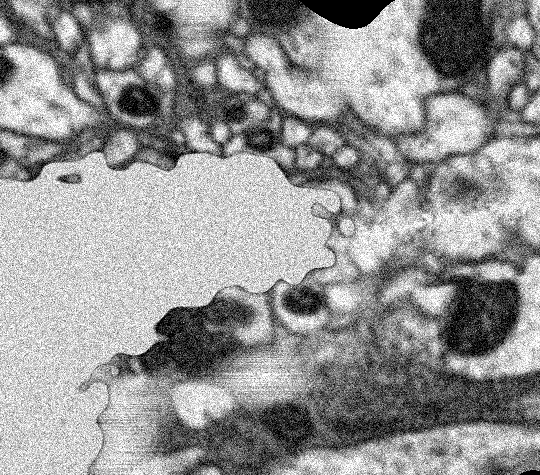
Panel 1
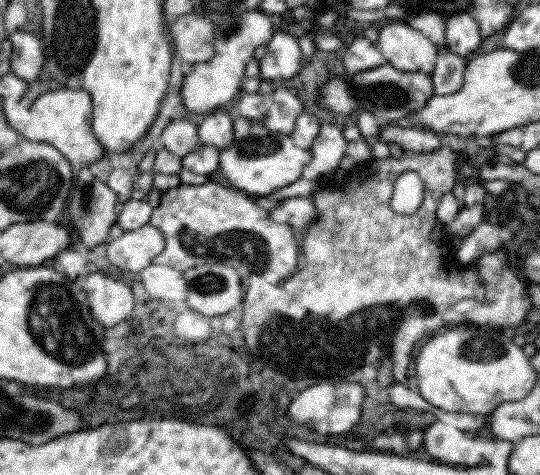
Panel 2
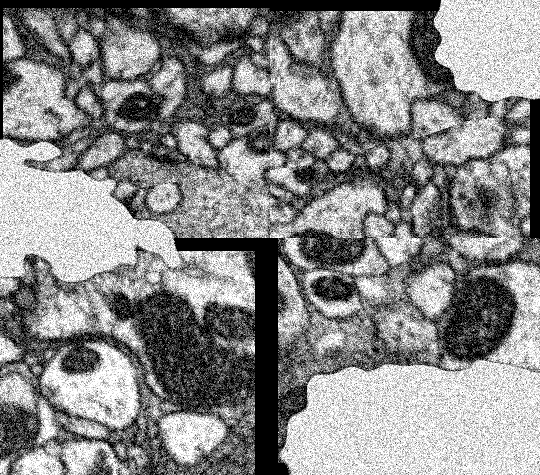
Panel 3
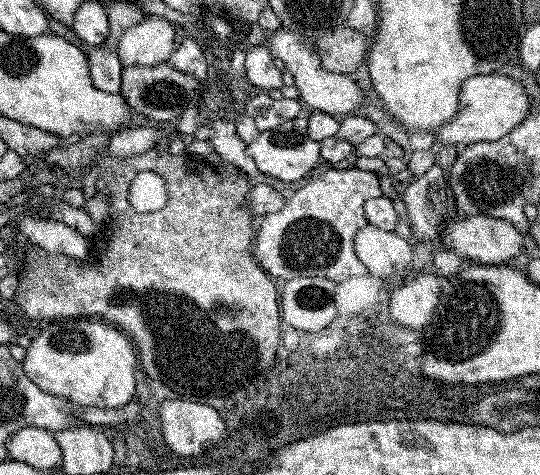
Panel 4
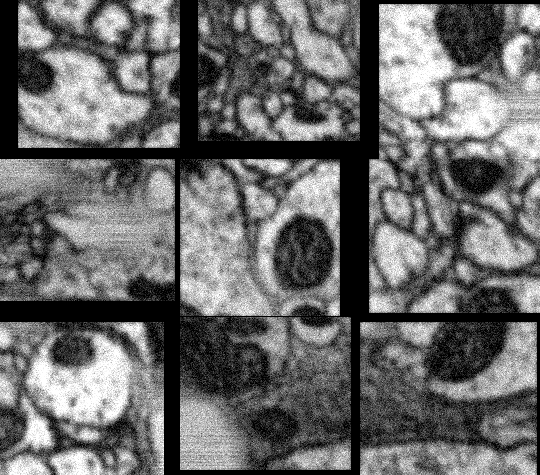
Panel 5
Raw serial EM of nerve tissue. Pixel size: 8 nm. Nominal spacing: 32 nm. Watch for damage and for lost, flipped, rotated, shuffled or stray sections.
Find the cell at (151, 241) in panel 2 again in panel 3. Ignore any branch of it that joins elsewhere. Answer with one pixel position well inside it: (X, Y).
(399, 242)

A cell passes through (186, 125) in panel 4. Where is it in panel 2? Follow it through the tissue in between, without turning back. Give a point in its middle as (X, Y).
(368, 125)

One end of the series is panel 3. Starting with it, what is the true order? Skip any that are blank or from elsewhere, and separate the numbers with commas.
3, 1, 5, 4, 2

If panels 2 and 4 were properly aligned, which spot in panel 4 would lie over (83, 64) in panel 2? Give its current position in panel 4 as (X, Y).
(477, 53)

